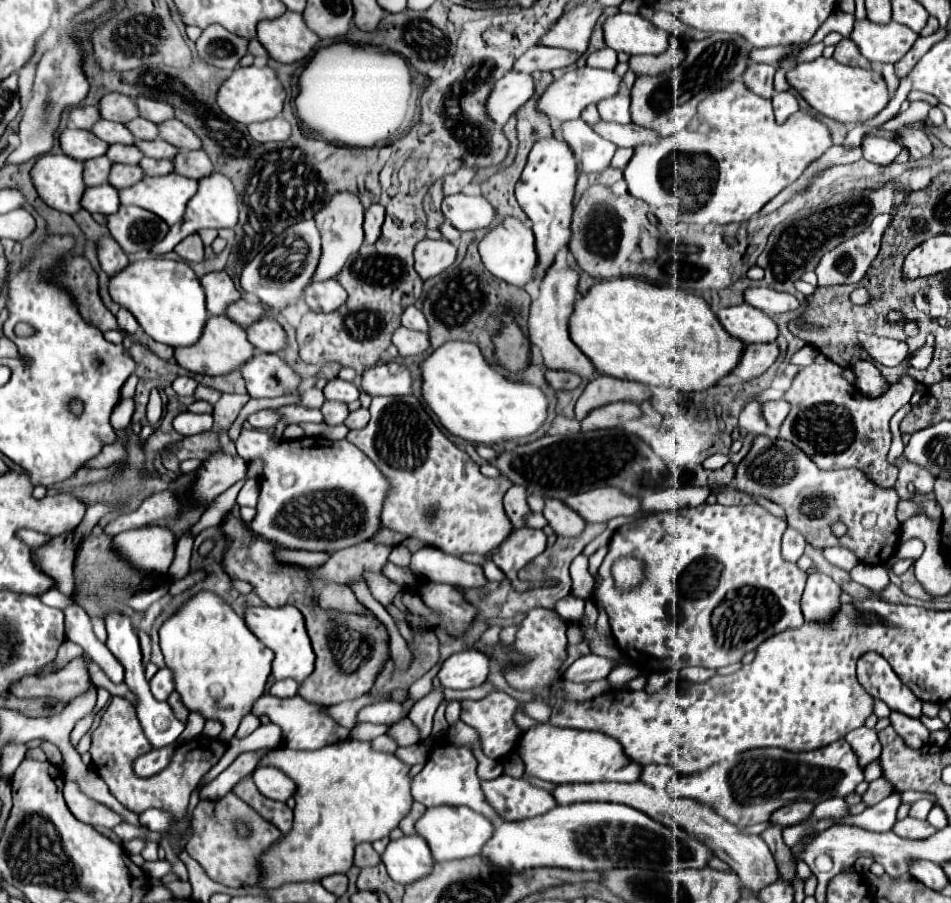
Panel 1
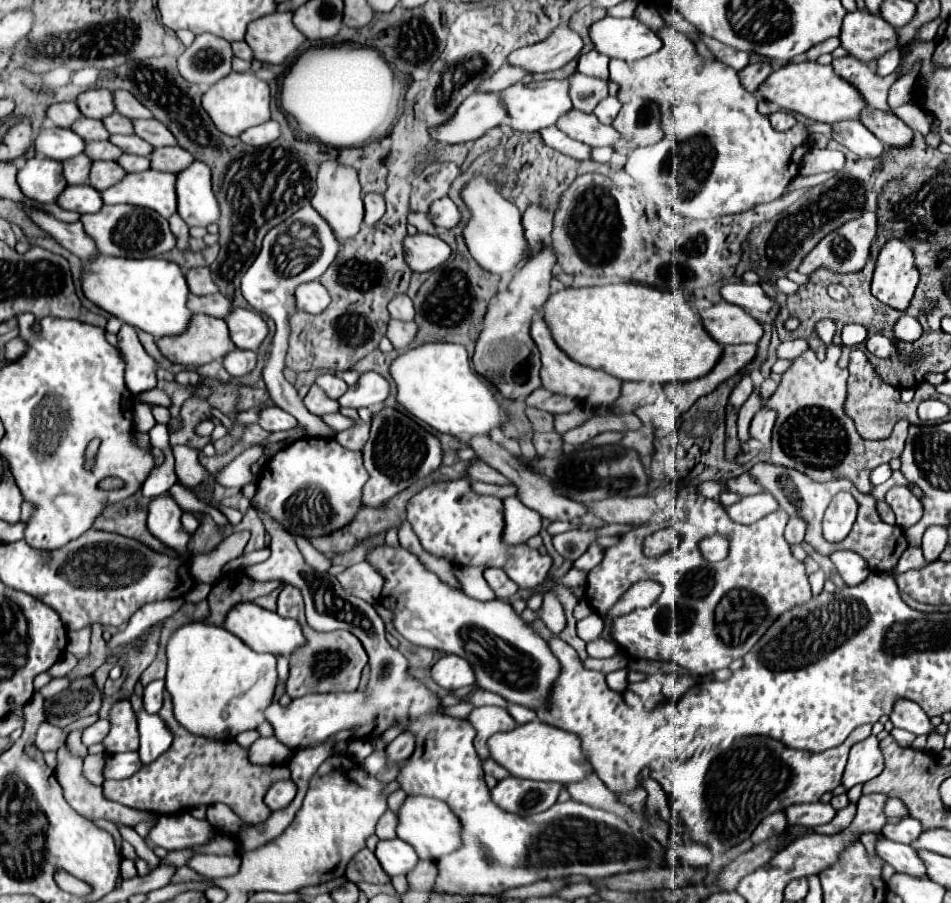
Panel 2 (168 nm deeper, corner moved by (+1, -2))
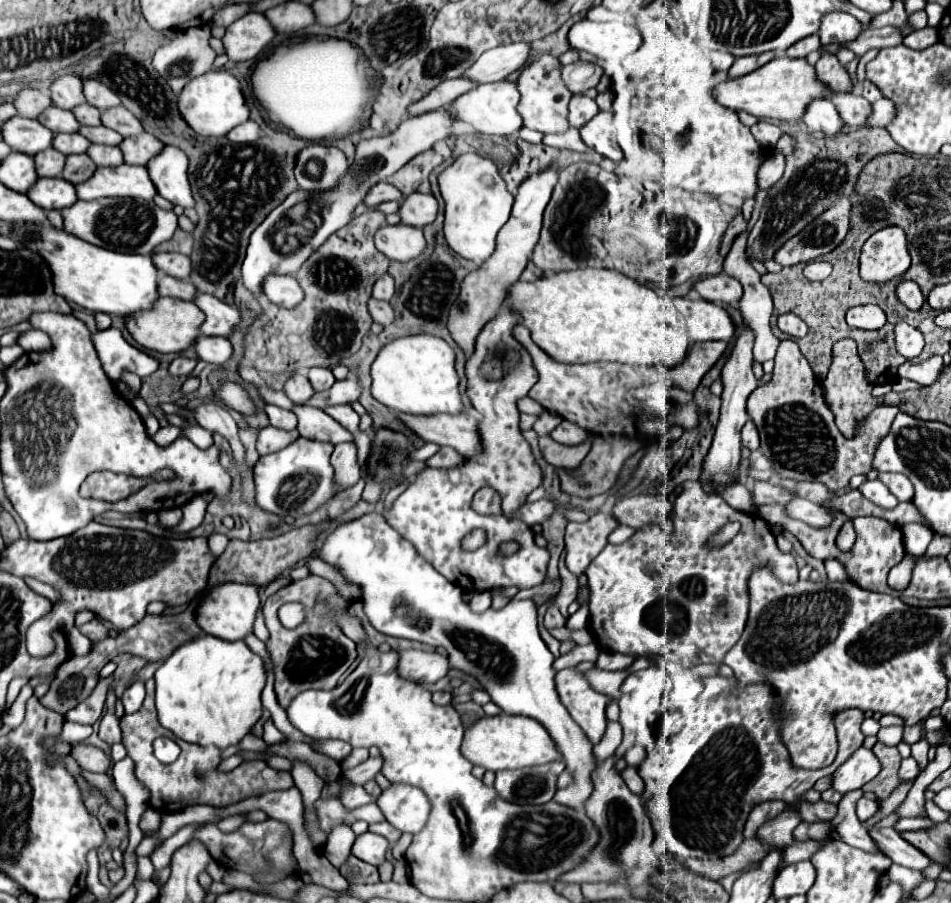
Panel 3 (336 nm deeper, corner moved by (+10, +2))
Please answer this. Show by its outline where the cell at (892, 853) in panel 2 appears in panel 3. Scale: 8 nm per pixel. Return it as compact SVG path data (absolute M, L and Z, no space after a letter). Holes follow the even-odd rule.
M849 791L843 795L843 799L839 801L839 811L835 815L835 819L831 821L831 837L839 839L851 847L869 851L869 853L881 853L881 849L877 847L877 843L873 841L873 837L869 835L869 831L861 825L861 821L855 815L855 801L863 797L863 791Z

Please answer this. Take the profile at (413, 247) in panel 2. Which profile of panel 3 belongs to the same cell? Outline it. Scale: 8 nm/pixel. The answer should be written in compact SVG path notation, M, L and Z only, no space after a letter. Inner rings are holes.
M387 225L375 233L375 245L389 259L405 263L405 261L417 259L425 251L427 241L423 237L423 231L417 227Z

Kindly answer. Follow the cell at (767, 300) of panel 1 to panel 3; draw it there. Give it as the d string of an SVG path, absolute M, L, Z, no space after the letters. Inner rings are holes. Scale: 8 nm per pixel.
M719 273L715 277L705 277L701 281L695 283L695 291L711 301L711 303L717 303L717 305L733 305L741 299L743 295L743 287L737 279L725 275L725 273Z

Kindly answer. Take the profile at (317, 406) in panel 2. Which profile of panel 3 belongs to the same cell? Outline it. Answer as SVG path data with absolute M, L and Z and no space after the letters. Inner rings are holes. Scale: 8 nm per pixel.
M295 373L295 375L285 383L283 389L285 389L285 393L289 395L289 399L291 399L293 403L299 403L299 405L307 403L307 401L315 395L315 389L311 387L309 379L307 379L305 375L299 375L299 373Z

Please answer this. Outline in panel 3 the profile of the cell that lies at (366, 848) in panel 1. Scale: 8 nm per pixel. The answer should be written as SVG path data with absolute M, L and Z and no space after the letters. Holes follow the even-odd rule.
M349 855L349 859L339 867L339 873L349 881L349 883L379 883L379 871L377 867L357 859L355 855Z

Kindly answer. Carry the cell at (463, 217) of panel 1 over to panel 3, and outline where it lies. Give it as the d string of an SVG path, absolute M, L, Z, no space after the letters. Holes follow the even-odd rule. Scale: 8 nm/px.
M411 193L401 209L401 221L411 227L425 227L437 219L439 213L439 203L433 195L423 195L423 193Z

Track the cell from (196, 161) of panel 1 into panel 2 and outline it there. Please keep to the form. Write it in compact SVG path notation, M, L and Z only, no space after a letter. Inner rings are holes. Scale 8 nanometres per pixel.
M178 145L176 147L158 147L150 155L150 169L180 173L192 161L194 161L194 157L186 149L182 149Z

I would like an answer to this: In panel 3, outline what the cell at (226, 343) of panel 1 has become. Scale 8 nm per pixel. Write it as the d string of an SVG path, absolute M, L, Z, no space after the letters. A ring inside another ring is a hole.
M161 297L159 303L155 303L155 311L141 311L139 315L127 319L127 329L133 335L133 339L157 353L181 353L195 345L201 325L205 321L203 311L195 303L183 303L177 299Z

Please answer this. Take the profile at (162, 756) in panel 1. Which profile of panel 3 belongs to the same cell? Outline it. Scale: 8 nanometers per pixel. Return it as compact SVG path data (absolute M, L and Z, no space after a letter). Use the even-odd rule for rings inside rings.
M73 745L71 757L77 761L79 767L93 771L93 773L107 773L111 767L109 757L93 745Z

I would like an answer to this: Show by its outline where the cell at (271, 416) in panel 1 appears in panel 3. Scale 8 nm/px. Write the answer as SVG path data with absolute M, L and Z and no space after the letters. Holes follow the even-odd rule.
M267 405L265 413L269 417L269 425L273 425L277 429L285 429L285 431L293 431L295 429L297 419L295 419L295 415L291 411L275 407L275 405Z

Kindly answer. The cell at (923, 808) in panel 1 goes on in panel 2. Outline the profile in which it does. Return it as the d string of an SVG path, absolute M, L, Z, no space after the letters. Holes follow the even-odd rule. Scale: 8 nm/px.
M888 799L888 803L884 805L884 815L890 817L908 817L908 809L904 807L904 803L900 799Z

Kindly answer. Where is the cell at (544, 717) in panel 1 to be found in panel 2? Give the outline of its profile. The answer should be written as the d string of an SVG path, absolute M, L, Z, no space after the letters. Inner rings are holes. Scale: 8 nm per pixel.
M508 705L508 713L512 715L512 719L516 723L530 723L536 719L536 713L528 707L522 707L522 705Z

